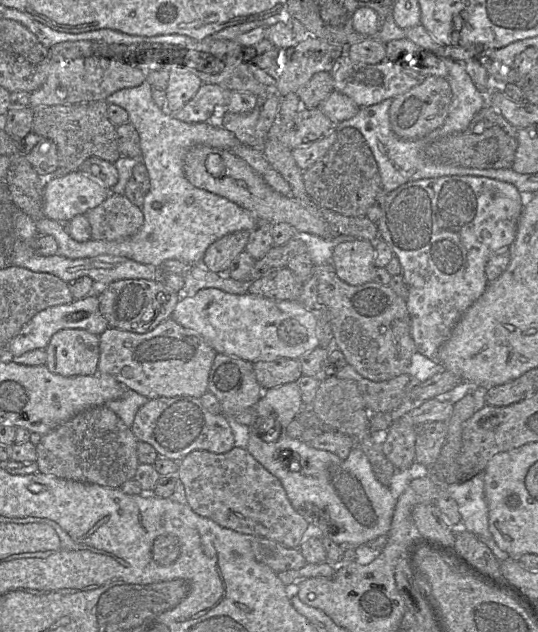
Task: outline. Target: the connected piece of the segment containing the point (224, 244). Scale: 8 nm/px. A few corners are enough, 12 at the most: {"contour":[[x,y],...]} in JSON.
{"contour":[[238,231],[207,248],[201,265],[225,274],[245,251],[250,231]]}

